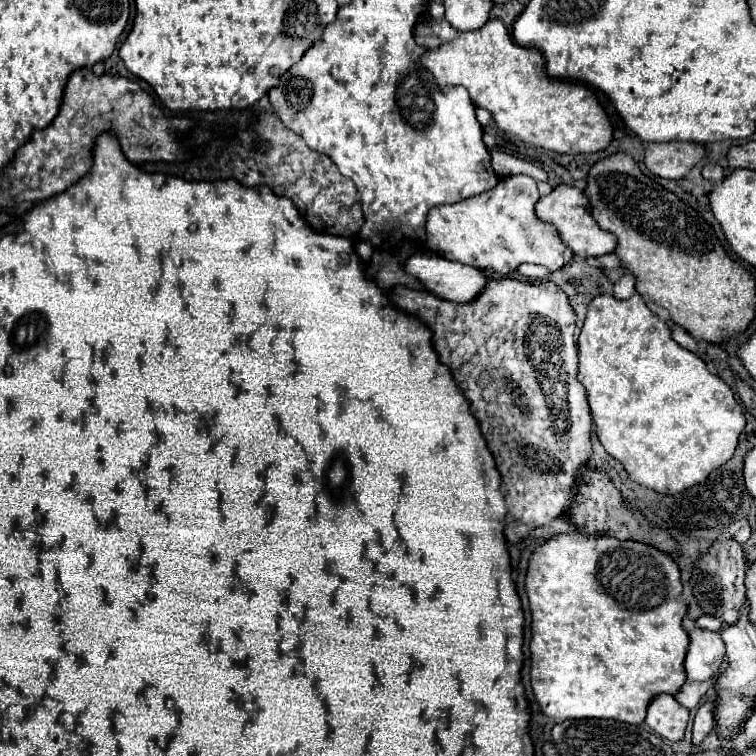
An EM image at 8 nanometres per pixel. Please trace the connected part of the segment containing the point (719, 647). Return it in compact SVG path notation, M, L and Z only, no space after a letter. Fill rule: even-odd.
M697 629L689 631L691 643L685 657L685 671L689 681L707 681L715 677L719 665L725 659L725 641L719 633Z

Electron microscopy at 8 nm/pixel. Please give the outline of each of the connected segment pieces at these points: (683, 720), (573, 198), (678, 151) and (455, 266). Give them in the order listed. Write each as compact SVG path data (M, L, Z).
M659 695L647 709L645 723L669 741L681 741L689 721L689 711L675 701L673 695Z
M559 185L549 195L541 197L537 201L535 211L537 211L539 219L549 221L549 223L553 223L557 227L561 239L565 241L567 247L573 249L575 255L581 255L581 257L599 257L599 255L615 251L617 239L609 231L603 231L601 227L597 227L597 231L595 231L597 223L595 223L595 219L591 215L589 201L587 201L587 197L585 197L585 193L581 189L571 187L571 185Z
M667 141L667 143L649 143L645 147L645 167L665 179L683 179L705 155L707 147L701 143L689 141Z
M415 253L413 257L409 257L409 263L405 261L405 271L413 277L417 277L427 291L435 293L441 299L453 301L453 303L471 303L477 299L477 295L481 293L481 289L487 285L487 275L475 267L457 263L457 261L449 261L443 257L437 257L433 253Z

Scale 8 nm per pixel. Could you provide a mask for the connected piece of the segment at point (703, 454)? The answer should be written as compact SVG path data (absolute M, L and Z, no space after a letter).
M639 293L625 301L613 295L597 295L587 307L577 337L577 355L577 379L587 389L595 433L605 451L621 461L637 483L657 493L679 493L705 481L711 471L733 457L737 437L745 427L745 413L731 387L717 375L711 375L701 357L671 339L667 323L647 307Z

